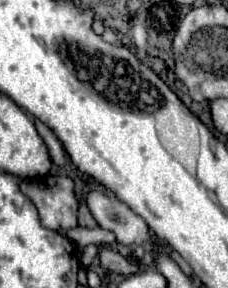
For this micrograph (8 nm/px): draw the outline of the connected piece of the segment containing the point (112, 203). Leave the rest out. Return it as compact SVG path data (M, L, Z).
M93 190L87 196L87 206L101 228L115 232L117 242L145 244L151 242L151 232L141 216L137 216L127 204L111 196L109 192Z

